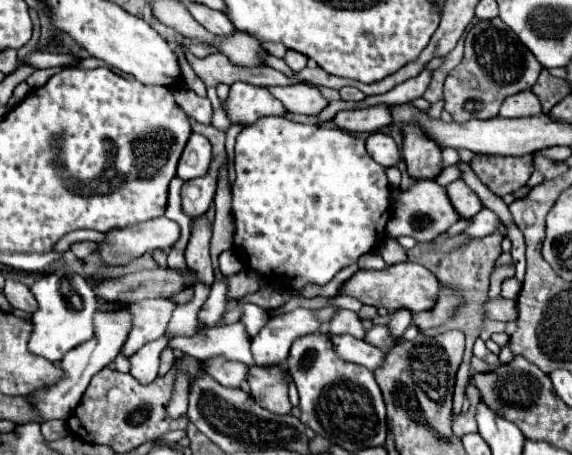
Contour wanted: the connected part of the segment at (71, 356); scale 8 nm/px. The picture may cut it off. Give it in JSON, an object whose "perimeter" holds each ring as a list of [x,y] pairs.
{"perimeter":[[[123,310],[123,312],[97,312],[95,314],[95,336],[91,340],[87,340],[85,344],[73,348],[71,352],[67,352],[67,356],[63,356],[63,362],[61,362],[61,368],[65,370],[65,378],[43,390],[43,392],[35,392],[29,396],[31,404],[39,410],[39,414],[43,416],[43,420],[53,420],[53,418],[61,418],[61,420],[67,420],[71,416],[71,412],[75,410],[75,406],[79,404],[93,372],[99,372],[99,368],[105,368],[109,366],[115,356],[119,354],[119,350],[123,348],[125,340],[127,340],[127,332],[131,328],[131,314],[129,310]]]}

